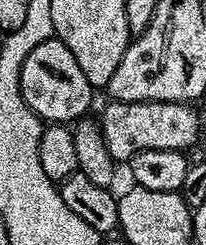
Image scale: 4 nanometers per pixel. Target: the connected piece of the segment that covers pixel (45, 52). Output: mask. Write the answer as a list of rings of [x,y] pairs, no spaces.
[[[59,39],[39,42],[31,54],[27,54],[27,62],[23,62],[21,89],[27,106],[42,120],[52,124],[72,125],[82,119],[85,112],[93,104],[95,90],[87,82],[79,62],[75,62],[75,54],[63,46]]]

